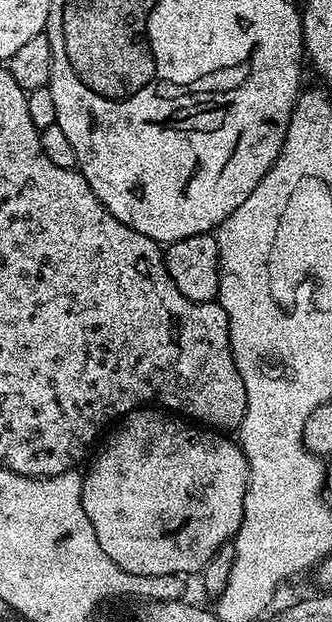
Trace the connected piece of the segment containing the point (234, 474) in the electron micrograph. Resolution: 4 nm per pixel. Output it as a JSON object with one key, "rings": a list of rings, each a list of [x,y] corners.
{"rings":[[[143,406],[121,417],[118,429],[106,440],[82,478],[84,514],[96,530],[104,554],[131,577],[201,573],[220,546],[238,535],[244,514],[244,494],[250,481],[246,455],[229,435],[207,430],[154,406]]]}

